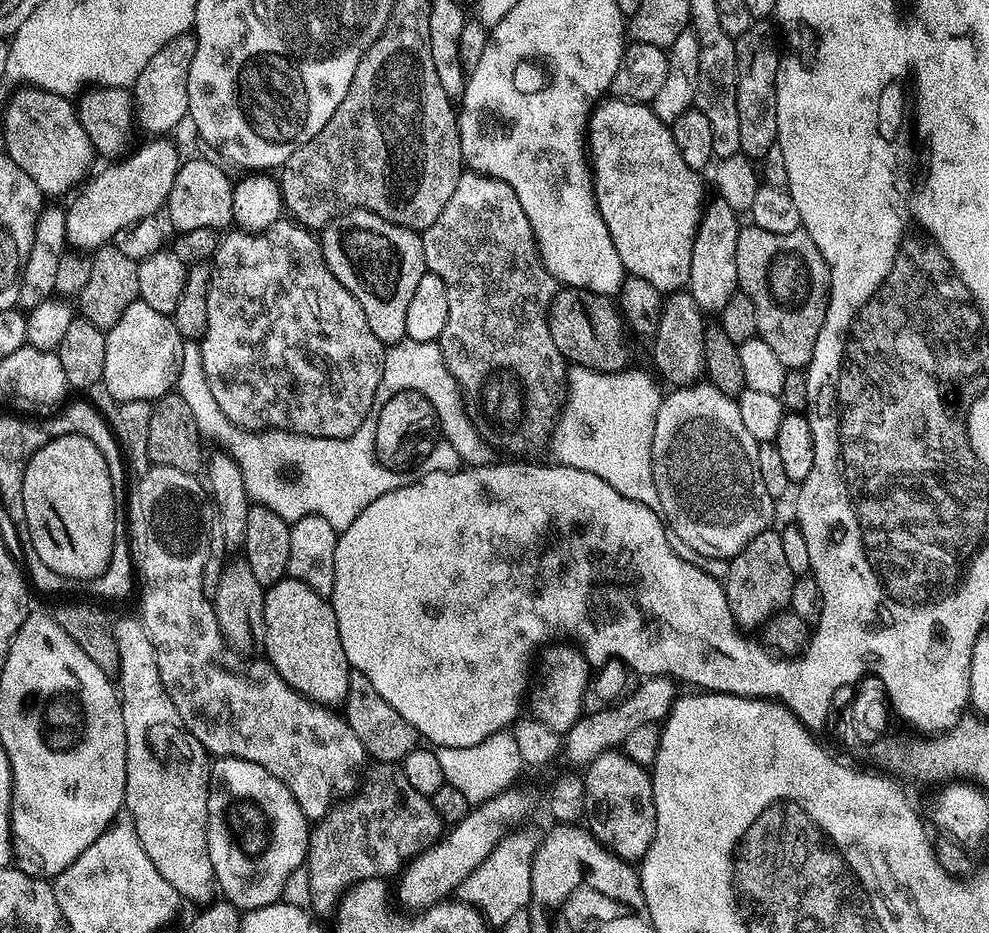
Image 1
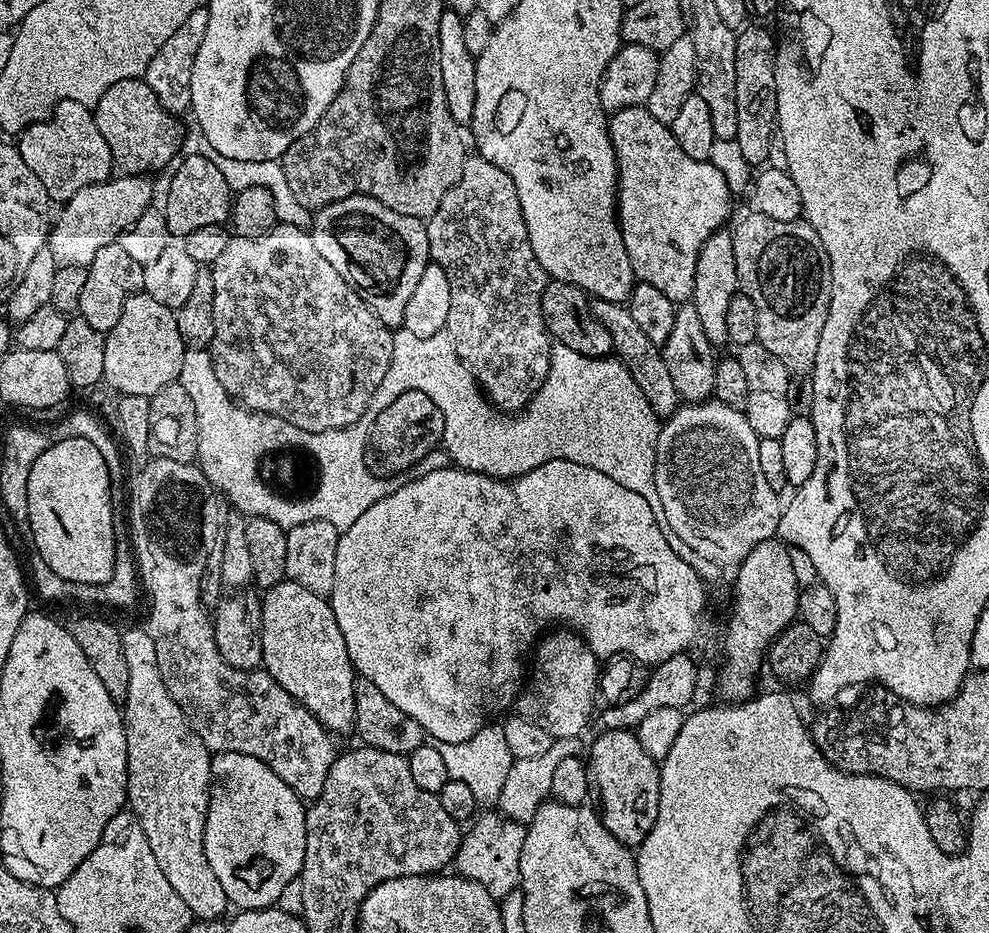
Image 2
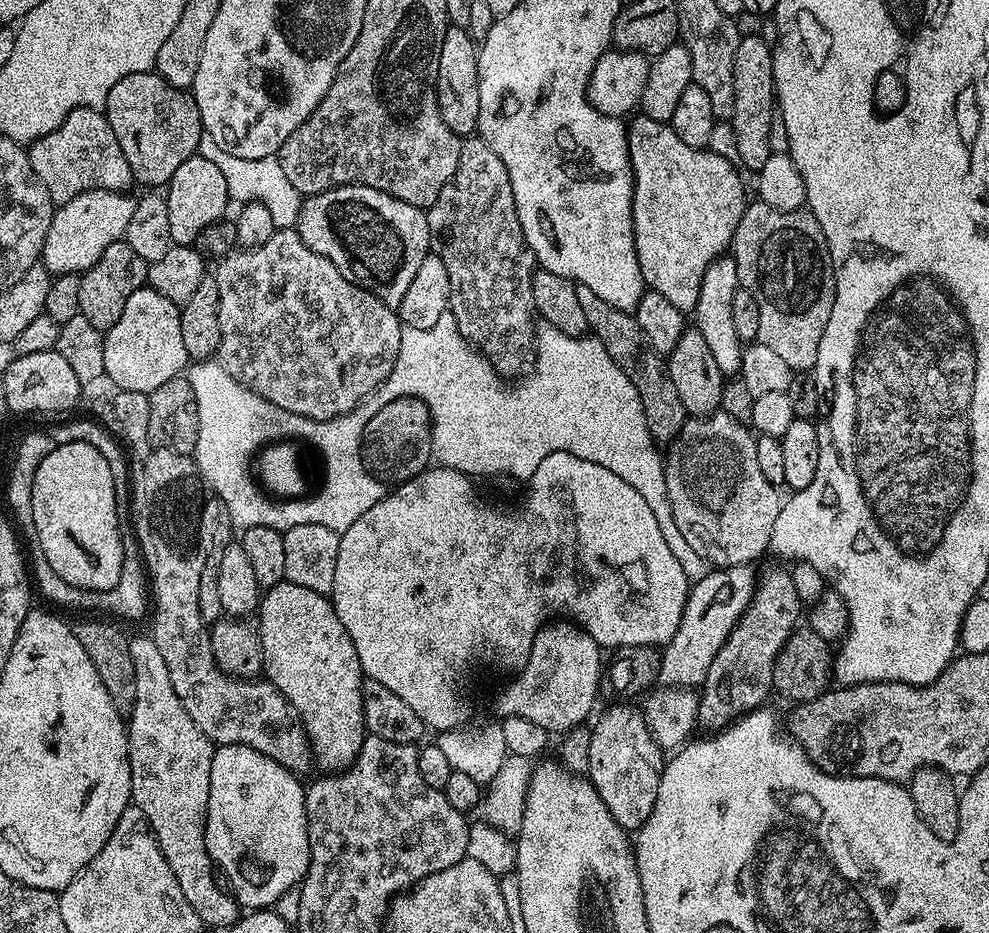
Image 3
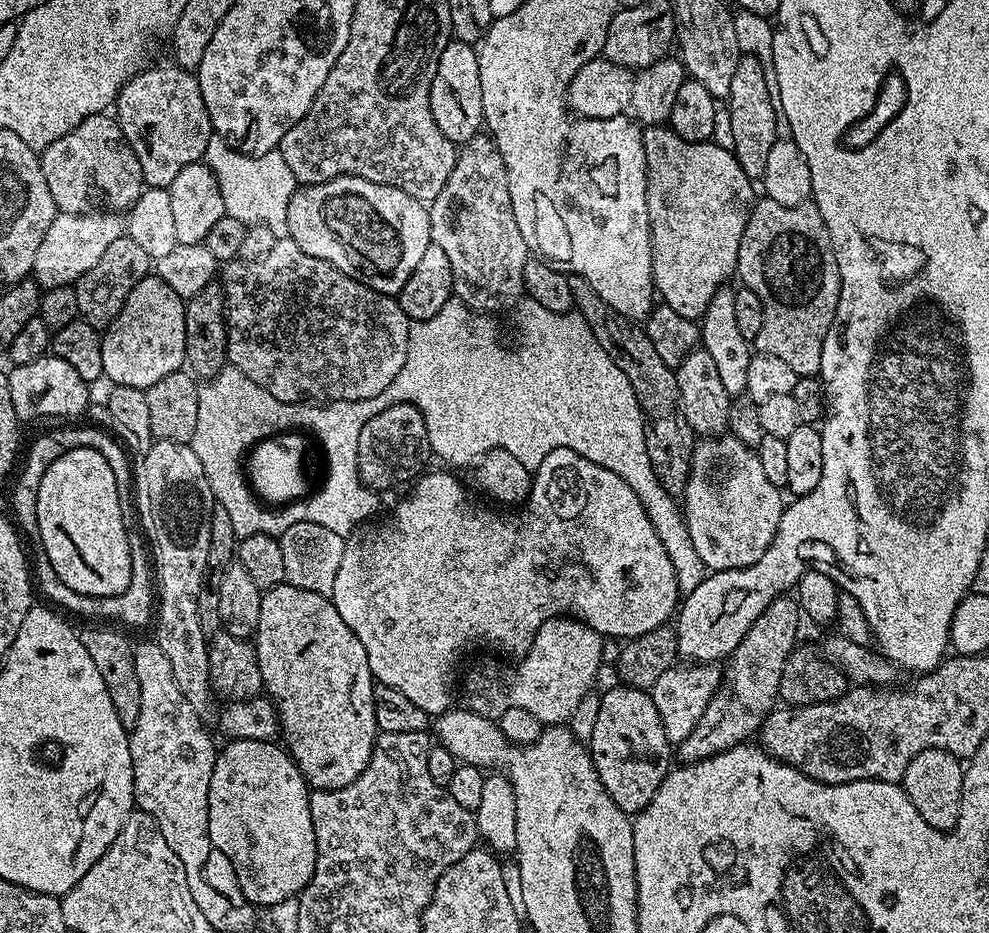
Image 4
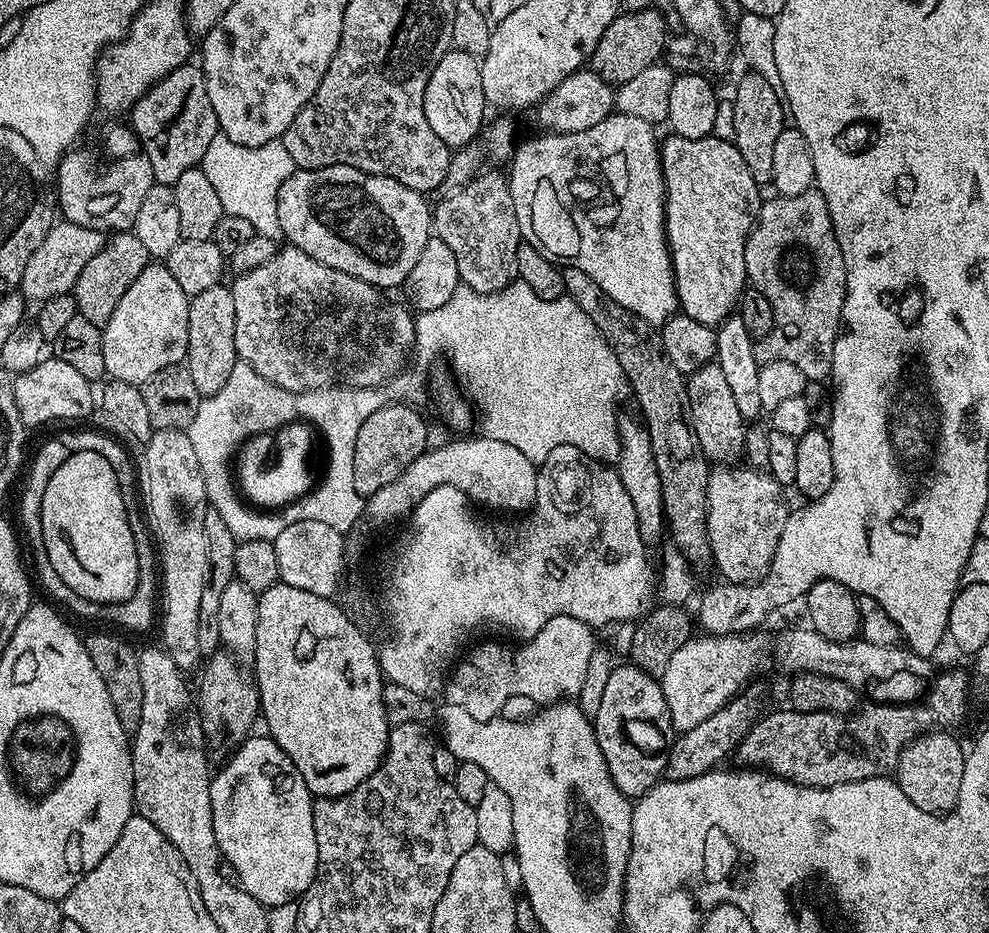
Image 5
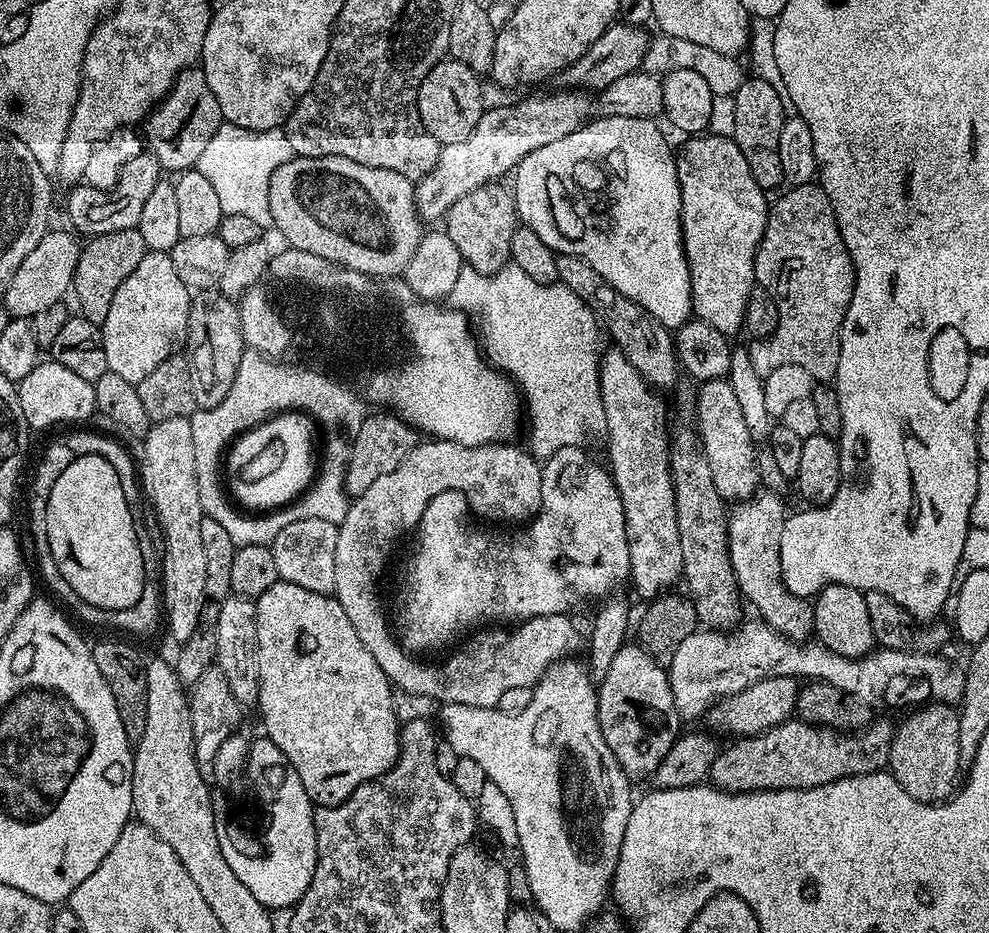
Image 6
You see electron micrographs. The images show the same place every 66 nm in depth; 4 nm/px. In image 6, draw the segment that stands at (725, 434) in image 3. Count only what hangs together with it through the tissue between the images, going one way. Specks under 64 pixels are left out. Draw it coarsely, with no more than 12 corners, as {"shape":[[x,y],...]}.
{"shape":[[767,490],[727,513],[741,597],[789,640],[812,604],[780,580],[784,504]]}

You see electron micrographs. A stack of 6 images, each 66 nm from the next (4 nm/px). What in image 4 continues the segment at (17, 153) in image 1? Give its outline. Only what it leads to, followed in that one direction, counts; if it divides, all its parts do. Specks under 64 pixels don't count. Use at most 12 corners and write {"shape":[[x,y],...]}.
{"shape":[[115,115],[39,153],[60,212],[124,214],[146,187]]}

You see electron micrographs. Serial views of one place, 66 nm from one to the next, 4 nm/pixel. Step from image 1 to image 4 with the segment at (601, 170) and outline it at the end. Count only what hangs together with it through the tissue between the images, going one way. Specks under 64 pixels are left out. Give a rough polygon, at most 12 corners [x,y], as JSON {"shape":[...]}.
{"shape":[[645,127],[652,280],[699,321],[758,192],[730,148]]}

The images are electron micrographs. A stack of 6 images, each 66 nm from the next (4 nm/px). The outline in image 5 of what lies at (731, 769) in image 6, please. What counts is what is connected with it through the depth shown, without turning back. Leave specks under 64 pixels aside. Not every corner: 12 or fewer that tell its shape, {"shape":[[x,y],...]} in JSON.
{"shape":[[970,676],[921,704],[761,715],[735,759],[807,788],[891,777],[967,718]]}

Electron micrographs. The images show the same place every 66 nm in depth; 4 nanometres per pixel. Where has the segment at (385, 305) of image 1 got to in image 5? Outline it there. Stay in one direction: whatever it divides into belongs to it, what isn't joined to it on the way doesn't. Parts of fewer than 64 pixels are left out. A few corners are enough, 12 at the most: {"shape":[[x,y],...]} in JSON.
{"shape":[[354,166],[278,190],[291,247],[399,289],[430,239],[423,192]]}

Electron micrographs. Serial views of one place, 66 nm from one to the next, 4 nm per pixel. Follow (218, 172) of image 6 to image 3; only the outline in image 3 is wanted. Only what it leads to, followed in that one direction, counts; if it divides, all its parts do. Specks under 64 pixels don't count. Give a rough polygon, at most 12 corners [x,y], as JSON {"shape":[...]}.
{"shape":[[207,134],[210,158],[233,201],[261,204],[277,229],[295,228],[302,197],[276,156],[226,154]]}

